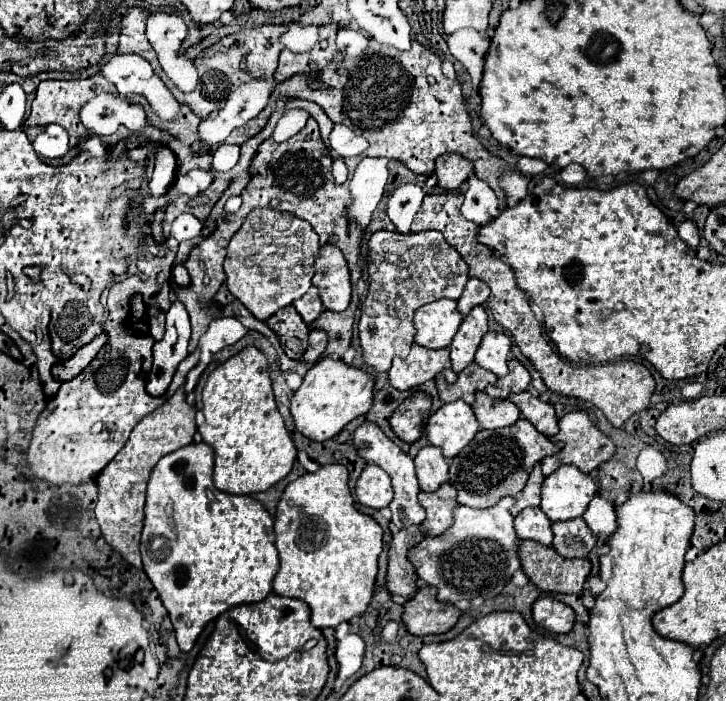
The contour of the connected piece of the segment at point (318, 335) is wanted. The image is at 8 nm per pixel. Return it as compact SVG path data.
M311 330L311 334L309 334L309 346L307 346L305 354L303 354L303 360L307 364L315 364L323 356L325 348L327 348L327 334L321 332L321 330Z

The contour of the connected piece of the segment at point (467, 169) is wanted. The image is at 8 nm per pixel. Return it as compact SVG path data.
M445 154L435 160L437 186L443 190L459 188L473 174L473 164L457 154Z

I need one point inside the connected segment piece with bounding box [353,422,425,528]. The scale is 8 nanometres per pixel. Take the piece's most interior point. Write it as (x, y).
(372, 445)

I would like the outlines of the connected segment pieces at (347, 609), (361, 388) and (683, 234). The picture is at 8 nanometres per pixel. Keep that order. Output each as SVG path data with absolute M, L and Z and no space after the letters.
M341 464L321 466L317 472L307 472L287 484L275 514L275 546L279 552L279 572L273 578L273 590L281 596L299 598L311 608L311 624L315 628L335 628L341 622L361 616L373 596L377 576L377 558L381 554L381 526L353 504L349 486L349 472Z
M323 356L303 378L303 384L291 398L291 416L295 420L297 430L315 440L323 442L333 438L337 432L343 430L347 422L365 414L371 408L373 400L373 378L353 366L347 366L339 358Z
M683 220L677 226L677 232L679 232L679 238L685 244L689 244L691 248L697 248L699 246L699 230L697 230L697 224L693 220Z

